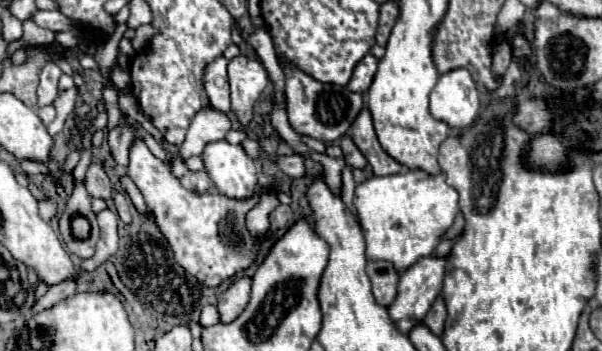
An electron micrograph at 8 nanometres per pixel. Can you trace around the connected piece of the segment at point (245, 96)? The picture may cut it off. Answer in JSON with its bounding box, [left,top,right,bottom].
[229,55,267,125]

